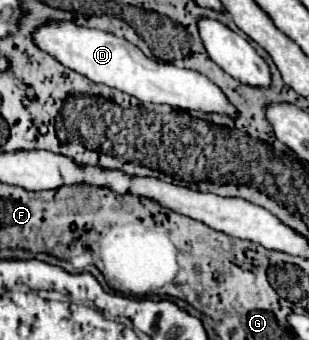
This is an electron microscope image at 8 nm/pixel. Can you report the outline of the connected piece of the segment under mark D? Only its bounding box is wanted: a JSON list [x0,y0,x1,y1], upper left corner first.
[32,20,236,116]

